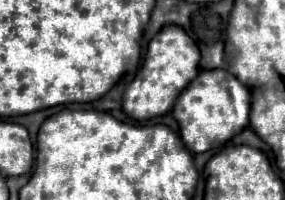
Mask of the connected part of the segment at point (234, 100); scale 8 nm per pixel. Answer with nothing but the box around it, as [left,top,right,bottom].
[172,70,250,154]

